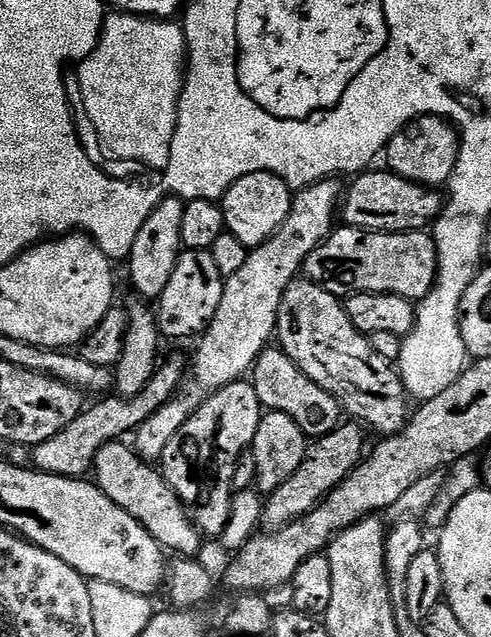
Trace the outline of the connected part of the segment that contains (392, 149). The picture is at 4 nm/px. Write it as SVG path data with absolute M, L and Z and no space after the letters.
M417 116L415 120L405 124L386 144L384 149L385 167L389 171L395 172L400 178L411 180L413 184L424 184L427 188L435 190L441 189L443 186L449 185L450 175L456 170L459 139L458 129L442 116Z

